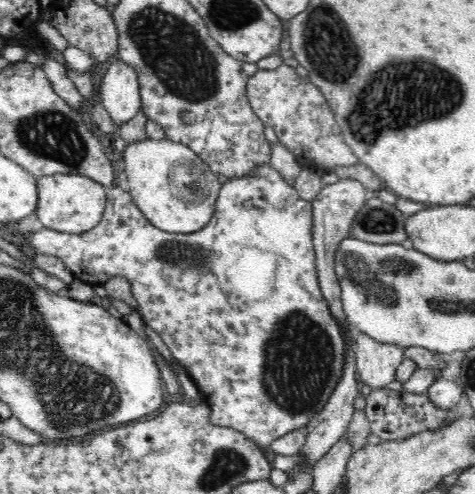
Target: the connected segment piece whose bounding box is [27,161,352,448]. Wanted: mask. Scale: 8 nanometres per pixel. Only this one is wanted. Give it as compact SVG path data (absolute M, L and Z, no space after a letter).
M258 163L251 171L245 175L230 175L232 180L228 184L221 186L219 196L215 202L215 213L212 215L209 223L196 233L190 235L172 234L169 231L154 227L139 206L133 201L132 195L120 183L115 186L106 187L106 202L103 203L102 215L99 222L92 225L89 229L81 233L70 231L58 231L52 227L44 227L41 231L37 231L27 235L27 240L34 250L34 254L47 254L48 256L56 256L60 258L68 270L72 272L77 280L87 282L90 285L104 285L106 280L123 276L132 285L132 295L137 302L137 311L143 319L146 326L152 328L154 332L160 336L164 344L170 349L174 359L180 361L187 369L192 381L196 384L202 395L203 401L209 405L211 410L210 418L212 423L217 426L232 428L247 435L250 441L256 445L266 448L270 447L280 436L300 430L306 429L308 420L322 412L322 408L326 405L326 400L330 398L330 394L334 393L339 381L344 373L344 364L346 358L350 354L352 344L347 347L345 334L341 329L341 324L333 318L328 301L322 295L322 289L318 284L318 271L316 270L316 257L312 240L312 207L311 203L302 199L296 193L294 187L285 181L284 175L276 172L276 167L272 168L272 164Z

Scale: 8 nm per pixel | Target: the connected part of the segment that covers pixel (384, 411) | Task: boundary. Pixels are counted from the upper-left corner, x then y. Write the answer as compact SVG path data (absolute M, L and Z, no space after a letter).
M374 389L367 396L365 409L361 410L370 425L370 432L384 440L404 440L410 433L417 433L426 427L435 429L451 413L448 409L436 407L426 394L396 392L389 389Z

